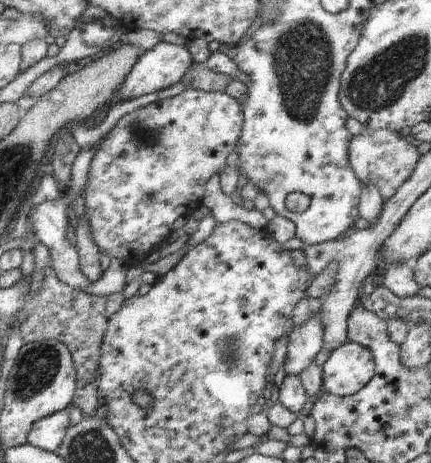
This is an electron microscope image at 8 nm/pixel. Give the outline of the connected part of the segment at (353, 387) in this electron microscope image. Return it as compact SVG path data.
M349 342L334 350L322 366L324 389L346 397L359 393L375 377L375 357L360 343Z

